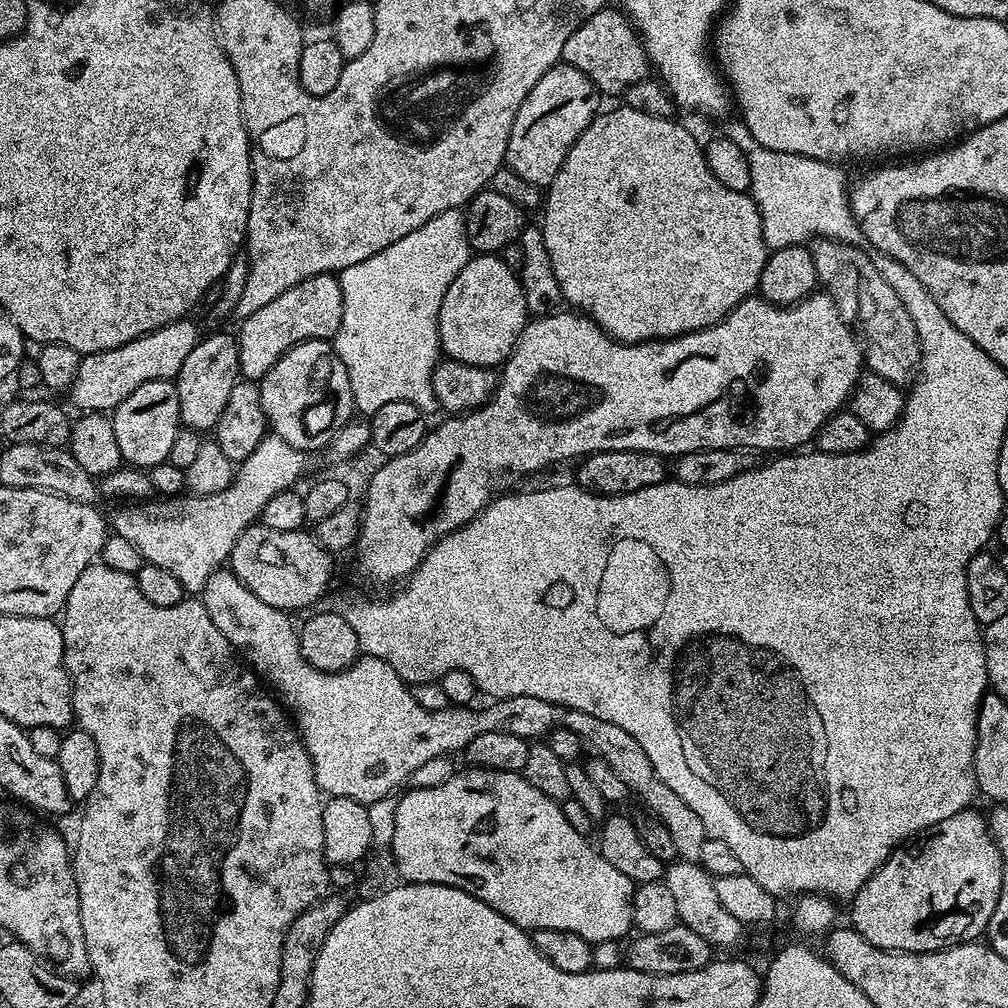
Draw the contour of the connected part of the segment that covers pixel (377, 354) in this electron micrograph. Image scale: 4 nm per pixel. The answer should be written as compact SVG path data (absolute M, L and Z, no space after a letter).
M459 208L446 210L442 214L430 218L430 222L422 222L422 226L418 226L418 230L410 230L410 234L406 234L406 238L398 238L398 242L386 246L386 250L378 250L378 254L366 258L366 262L358 262L354 266L346 266L346 270L338 273L342 294L344 295L344 313L342 314L342 322L338 326L334 337L334 347L338 358L342 358L342 366L346 366L346 374L350 374L352 403L357 413L365 412L365 414L360 414L370 418L375 412L382 410L382 406L386 406L390 402L410 402L414 406L418 406L418 410L425 414L431 414L434 410L437 411L438 405L434 398L432 375L437 364L442 359L438 314L442 310L442 298L446 298L446 290L450 290L450 282L454 282L454 278L458 278L458 274L462 274L462 270L468 265L468 261L474 255L472 248L468 245L464 217L465 213Z

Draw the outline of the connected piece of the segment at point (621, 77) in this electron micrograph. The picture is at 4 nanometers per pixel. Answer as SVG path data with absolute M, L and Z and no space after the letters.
M606 6L598 10L598 14L586 18L586 22L582 22L582 26L578 26L578 30L566 38L560 59L563 63L582 70L582 74L586 74L586 78L590 78L590 82L605 97L620 98L630 86L649 79L650 65L636 29L632 27L627 15L619 7L616 8Z

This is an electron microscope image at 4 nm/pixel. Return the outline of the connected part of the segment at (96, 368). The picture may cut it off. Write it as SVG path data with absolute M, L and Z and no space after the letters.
M192 318L175 320L153 332L142 334L136 340L126 342L122 346L114 346L114 350L105 352L89 352L81 355L78 374L74 378L70 389L72 404L76 410L84 412L111 413L138 386L146 386L146 382L155 380L175 381L177 374L182 370L182 362L190 350L202 338L202 331Z

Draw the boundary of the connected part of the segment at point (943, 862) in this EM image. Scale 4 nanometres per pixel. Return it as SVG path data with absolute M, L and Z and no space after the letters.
M969 806L958 814L950 814L950 818L945 818L944 821L930 826L915 838L901 844L889 856L887 862L857 890L856 895L850 901L850 907L852 907L850 924L858 934L862 934L862 938L866 938L866 942L884 948L888 952L938 952L945 948L953 948L955 944L971 944L985 935L990 922L990 914L994 914L994 906L998 906L998 894L1002 890L1002 858L998 854L998 846L988 829L985 813L975 812L974 809L975 807Z

